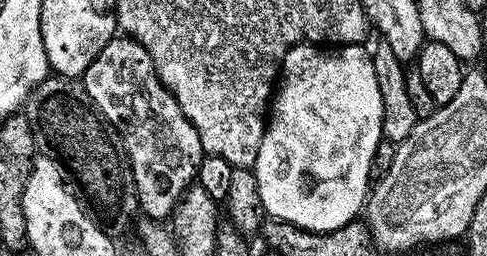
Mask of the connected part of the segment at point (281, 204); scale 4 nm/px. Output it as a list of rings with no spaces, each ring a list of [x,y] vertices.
[[[298,43],[284,53],[280,64],[280,82],[276,87],[276,94],[272,99],[272,110],[268,115],[266,136],[262,138],[260,153],[254,162],[256,181],[260,181],[260,197],[264,200],[267,216],[295,223],[305,231],[335,231],[346,223],[355,222],[354,215],[363,210],[368,198],[368,188],[371,186],[370,166],[372,157],[376,153],[376,145],[382,138],[382,102],[380,101],[380,85],[376,85],[374,60],[369,50],[362,45],[334,45],[327,49],[322,45],[312,43]]]

